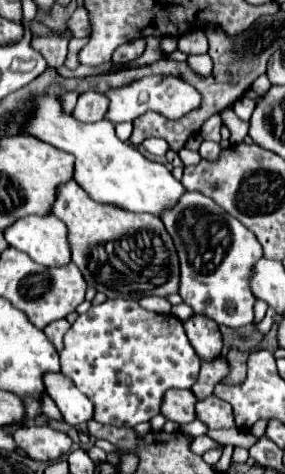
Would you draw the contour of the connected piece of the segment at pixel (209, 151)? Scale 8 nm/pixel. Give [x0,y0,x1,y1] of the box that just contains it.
[200,140,220,160]

